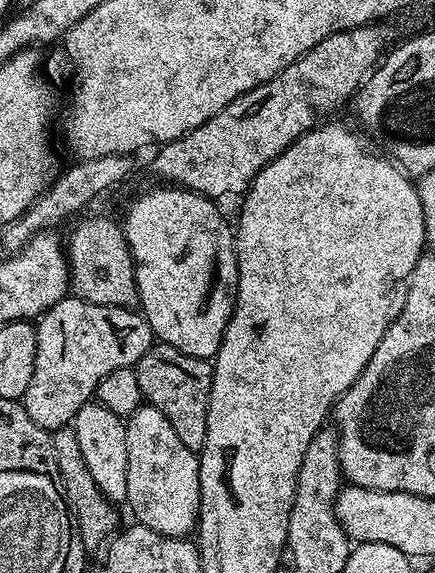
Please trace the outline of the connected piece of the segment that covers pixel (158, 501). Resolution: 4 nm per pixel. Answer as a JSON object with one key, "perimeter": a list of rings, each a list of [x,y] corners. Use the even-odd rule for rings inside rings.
{"perimeter":[[[149,403],[126,417],[125,423],[125,446],[129,450],[126,503],[135,511],[134,519],[162,536],[190,537],[199,523],[198,455],[177,438],[169,418]]]}

